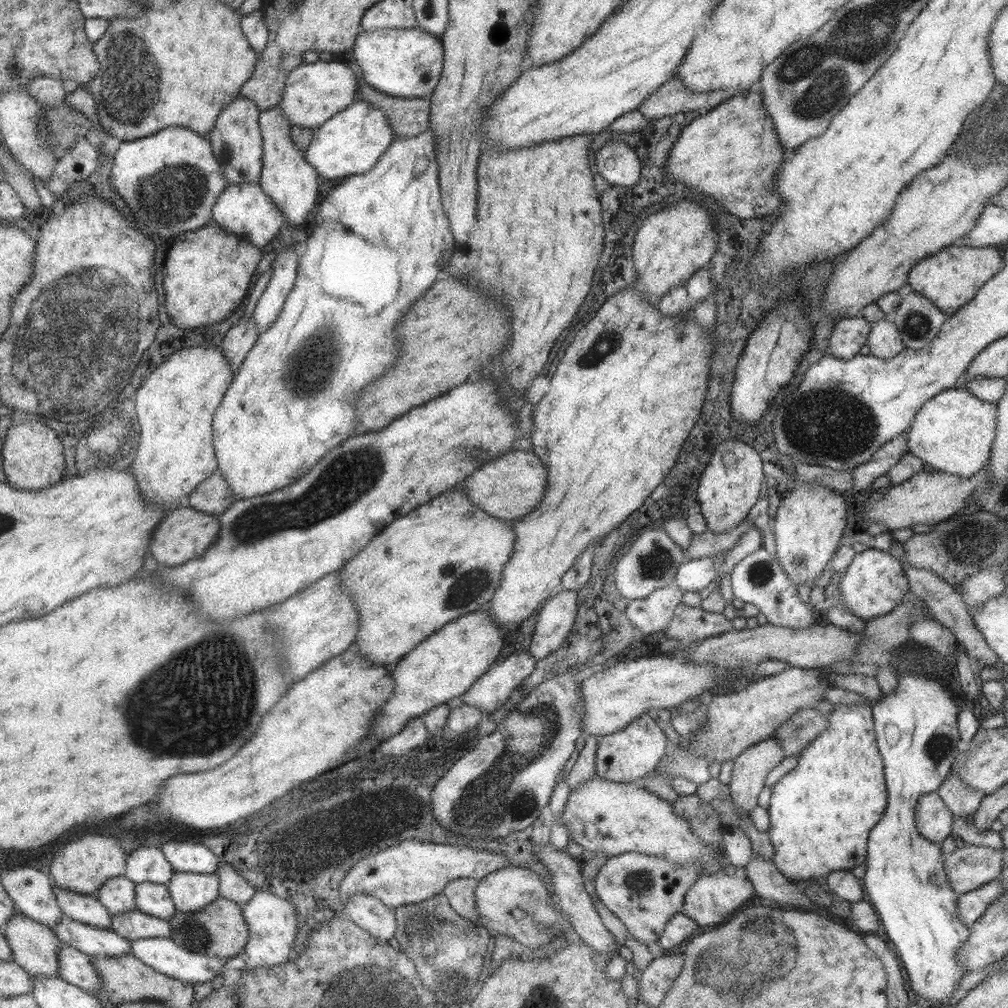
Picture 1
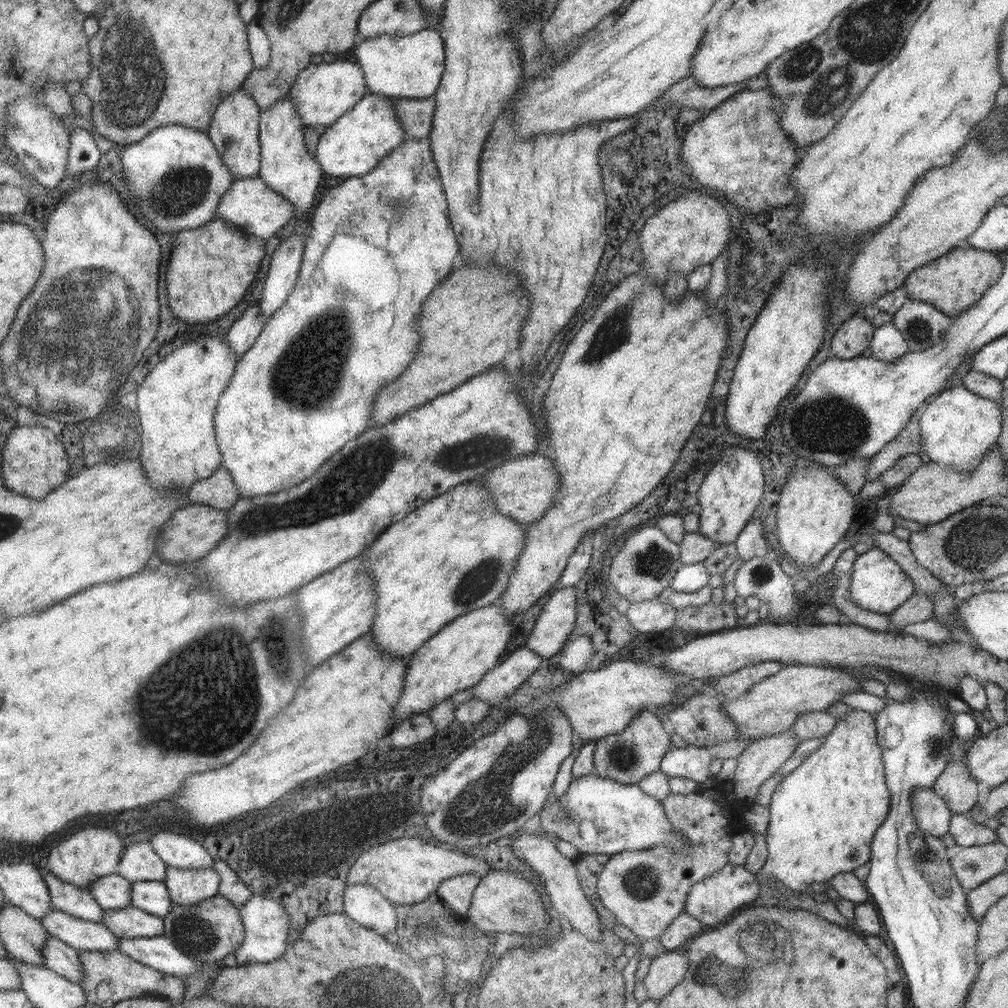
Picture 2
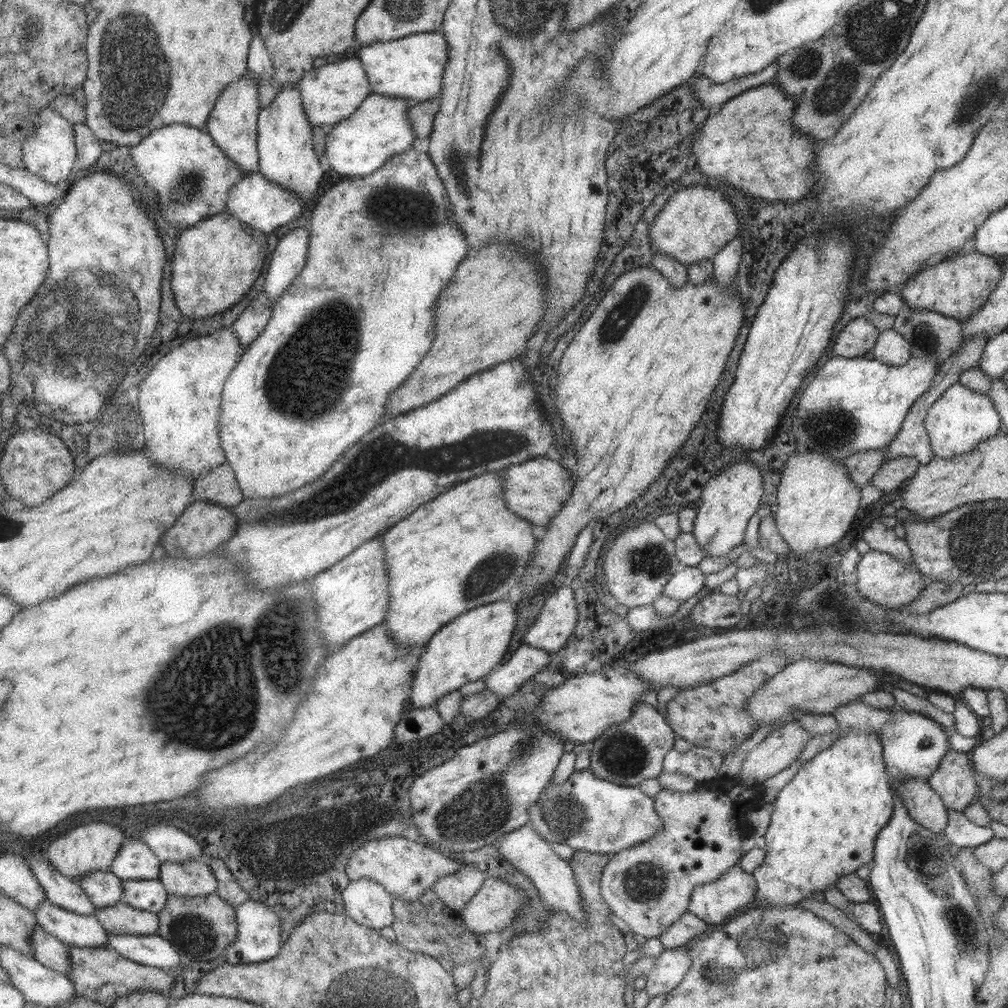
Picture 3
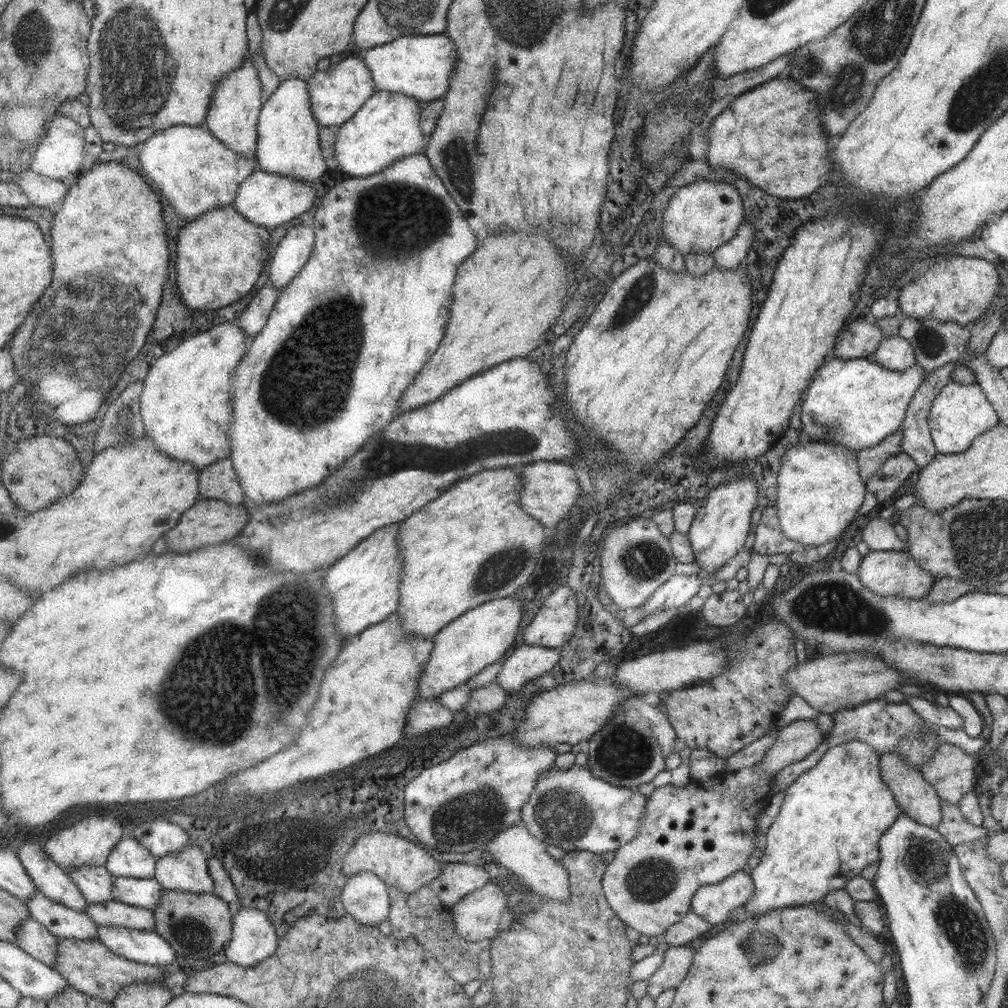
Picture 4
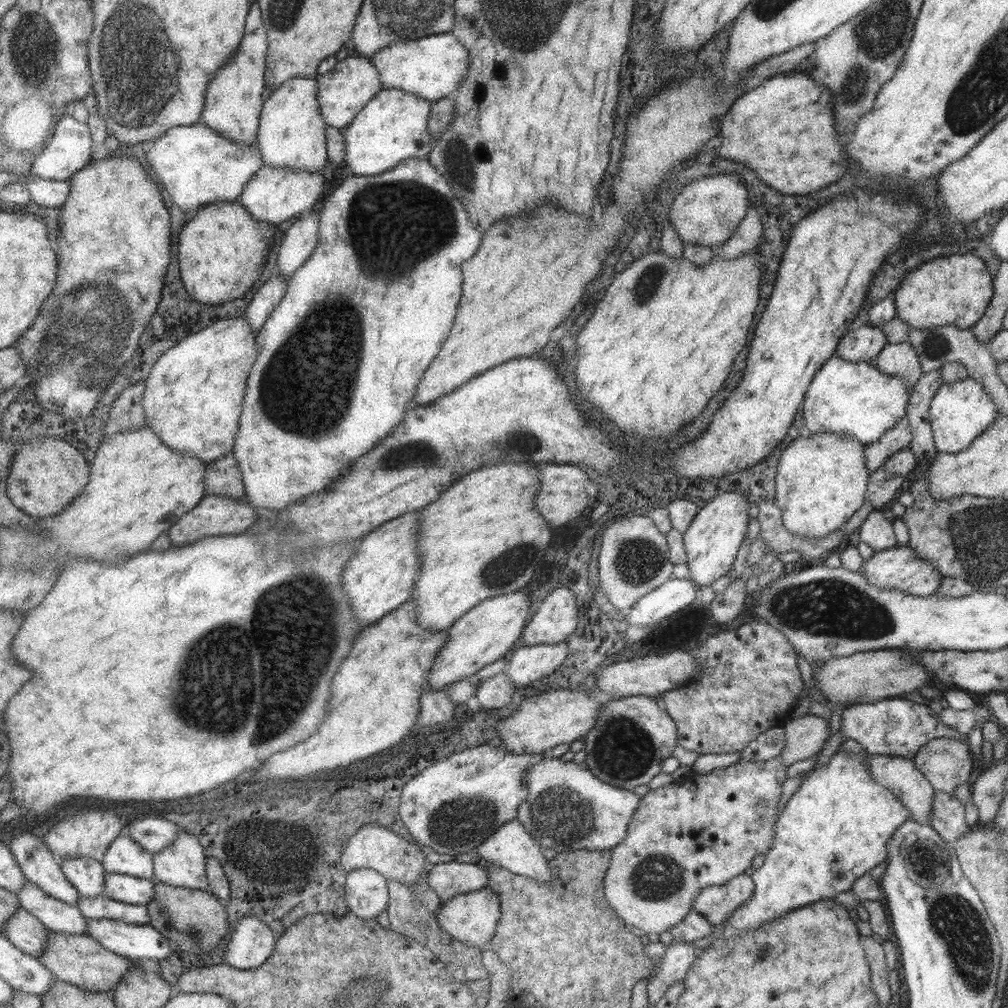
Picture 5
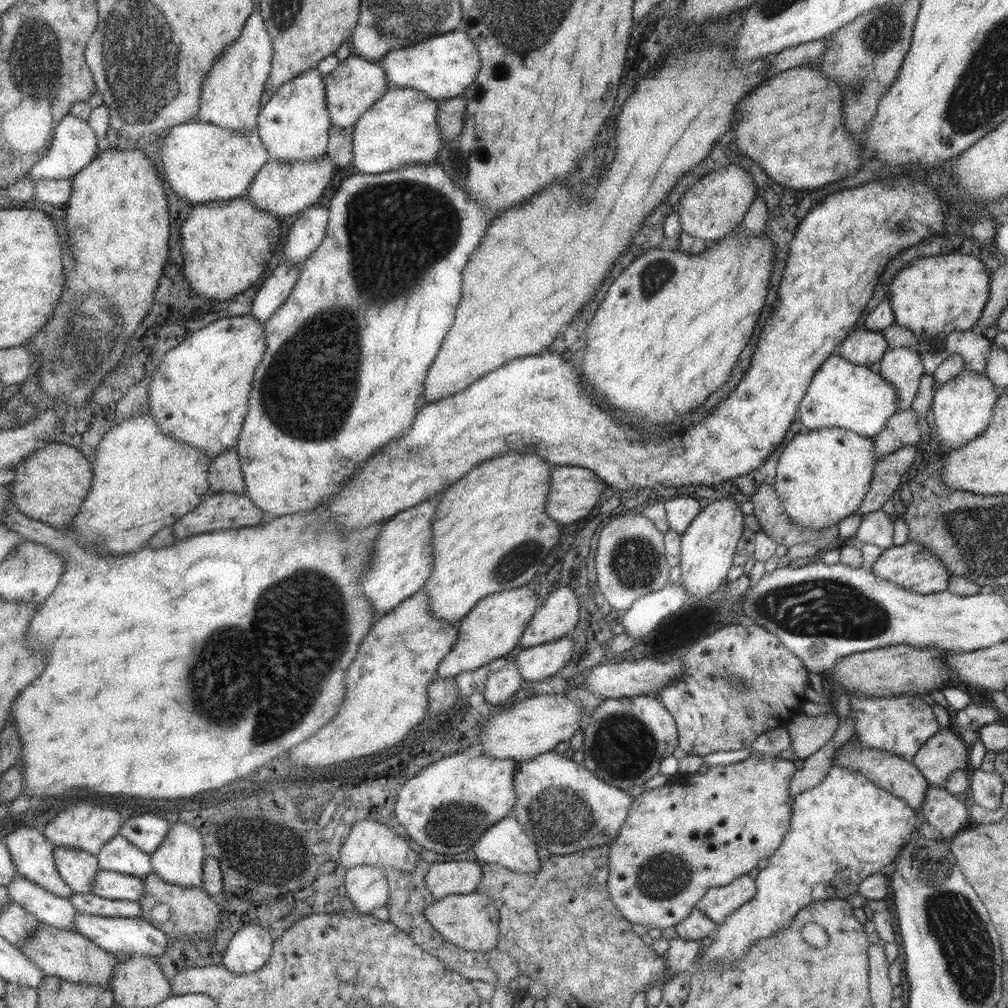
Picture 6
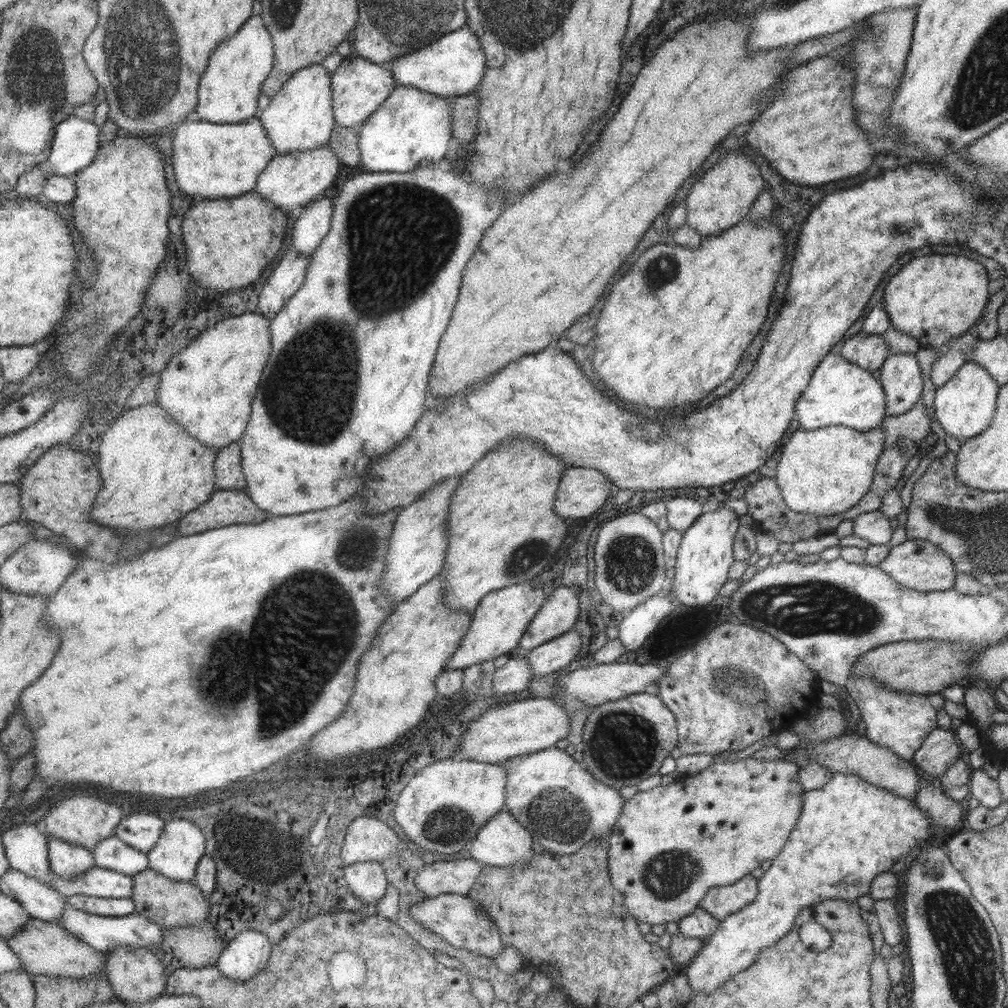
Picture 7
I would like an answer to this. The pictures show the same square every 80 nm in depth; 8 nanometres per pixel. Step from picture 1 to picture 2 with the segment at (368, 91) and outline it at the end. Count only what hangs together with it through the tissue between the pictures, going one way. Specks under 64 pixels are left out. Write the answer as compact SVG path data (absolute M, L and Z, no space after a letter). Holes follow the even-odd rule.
M435 97L424 99L392 98L398 115L411 139L428 138L435 108Z

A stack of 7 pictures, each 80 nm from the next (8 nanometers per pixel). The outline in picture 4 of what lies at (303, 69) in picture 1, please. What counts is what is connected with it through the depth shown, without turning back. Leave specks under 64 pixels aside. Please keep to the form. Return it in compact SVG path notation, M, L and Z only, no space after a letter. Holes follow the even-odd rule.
M343 56L341 61L333 64L329 70L318 70L318 73L307 82L310 84L316 119L323 127L337 129L349 122L378 91L370 66L365 60L356 57Z

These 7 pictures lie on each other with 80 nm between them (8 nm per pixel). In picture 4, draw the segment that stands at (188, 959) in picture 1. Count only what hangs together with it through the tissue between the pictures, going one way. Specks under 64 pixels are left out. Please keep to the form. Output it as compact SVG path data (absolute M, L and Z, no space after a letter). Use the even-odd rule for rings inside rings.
M98 925L99 940L115 954L134 962L165 966L175 962L175 947L157 930Z

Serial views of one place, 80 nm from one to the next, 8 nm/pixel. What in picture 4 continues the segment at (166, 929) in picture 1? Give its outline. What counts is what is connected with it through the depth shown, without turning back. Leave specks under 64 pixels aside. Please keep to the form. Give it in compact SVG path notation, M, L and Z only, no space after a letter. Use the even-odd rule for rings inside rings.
M112 901L89 903L86 913L99 925L131 927L139 930L156 930L155 913L143 907Z

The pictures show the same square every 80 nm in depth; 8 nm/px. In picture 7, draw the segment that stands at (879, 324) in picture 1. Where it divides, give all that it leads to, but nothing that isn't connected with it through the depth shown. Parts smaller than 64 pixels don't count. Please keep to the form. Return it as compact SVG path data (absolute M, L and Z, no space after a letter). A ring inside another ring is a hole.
M890 353L879 372L879 382L885 395L885 417L907 412L921 399L921 371L913 354Z

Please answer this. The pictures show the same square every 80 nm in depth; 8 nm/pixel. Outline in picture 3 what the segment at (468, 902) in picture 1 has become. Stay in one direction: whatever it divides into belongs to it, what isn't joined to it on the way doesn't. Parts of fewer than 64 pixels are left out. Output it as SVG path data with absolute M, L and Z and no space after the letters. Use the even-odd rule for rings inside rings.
M469 863L454 873L438 878L431 889L447 907L460 911L479 890L488 872L490 870L483 870L481 866Z

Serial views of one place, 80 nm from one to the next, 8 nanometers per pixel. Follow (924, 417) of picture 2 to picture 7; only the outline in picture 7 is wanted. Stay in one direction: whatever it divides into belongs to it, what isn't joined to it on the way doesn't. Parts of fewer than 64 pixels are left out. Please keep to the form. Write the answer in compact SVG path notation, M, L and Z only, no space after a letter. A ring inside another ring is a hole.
M965 361L950 379L936 388L934 394L934 418L948 435L963 442L983 432L989 426L995 412L998 384L982 366Z

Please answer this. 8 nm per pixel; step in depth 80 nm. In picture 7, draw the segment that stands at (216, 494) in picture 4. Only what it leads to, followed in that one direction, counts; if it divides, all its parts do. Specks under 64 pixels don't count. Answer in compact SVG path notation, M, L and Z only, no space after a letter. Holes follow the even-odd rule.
M231 443L218 451L218 461L215 463L216 486L221 489L245 491L248 480L242 466L242 443Z

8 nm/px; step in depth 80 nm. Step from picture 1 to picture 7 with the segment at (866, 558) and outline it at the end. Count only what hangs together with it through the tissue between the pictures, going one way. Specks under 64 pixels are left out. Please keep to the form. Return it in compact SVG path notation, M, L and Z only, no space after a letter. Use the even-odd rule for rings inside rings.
M906 539L901 544L890 547L883 562L877 568L883 570L895 582L919 592L942 591L953 589L956 575L950 558L931 542L921 539Z

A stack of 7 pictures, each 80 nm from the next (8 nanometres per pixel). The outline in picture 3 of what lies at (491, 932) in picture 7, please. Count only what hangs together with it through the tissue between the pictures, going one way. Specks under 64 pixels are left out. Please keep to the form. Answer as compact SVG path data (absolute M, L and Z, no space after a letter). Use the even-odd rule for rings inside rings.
M488 872L479 890L460 910L460 916L473 933L500 932L511 924L521 904L525 904L521 889Z

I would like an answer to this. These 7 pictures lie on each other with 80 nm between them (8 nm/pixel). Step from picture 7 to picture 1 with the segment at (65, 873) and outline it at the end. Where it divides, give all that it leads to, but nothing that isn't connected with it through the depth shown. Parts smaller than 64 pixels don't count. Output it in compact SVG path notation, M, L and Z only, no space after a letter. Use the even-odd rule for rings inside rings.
M127 875L115 877L107 881L96 896L112 915L129 913L138 908L137 886Z

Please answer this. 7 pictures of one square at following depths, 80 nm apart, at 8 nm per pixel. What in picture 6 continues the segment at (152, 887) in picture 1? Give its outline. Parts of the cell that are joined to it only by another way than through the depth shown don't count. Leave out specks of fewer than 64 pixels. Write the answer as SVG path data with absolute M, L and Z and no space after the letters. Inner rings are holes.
M101 869L90 892L113 900L139 901L144 898L145 883L141 877L123 874L114 870Z

